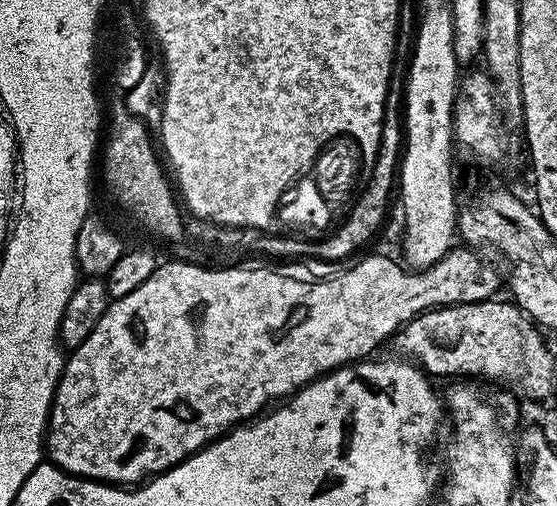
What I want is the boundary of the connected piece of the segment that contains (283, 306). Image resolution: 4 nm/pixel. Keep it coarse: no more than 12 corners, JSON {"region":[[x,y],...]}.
{"region":[[469,246],[313,284],[159,263],[69,353],[44,445],[137,486],[421,312]]}

